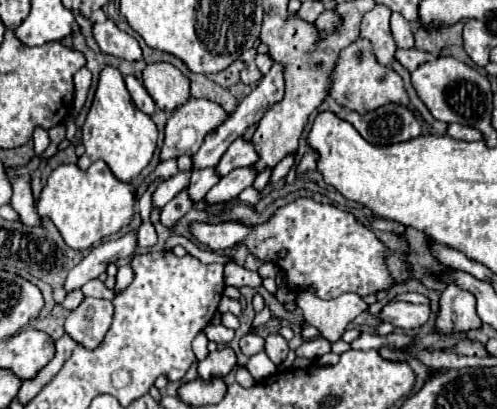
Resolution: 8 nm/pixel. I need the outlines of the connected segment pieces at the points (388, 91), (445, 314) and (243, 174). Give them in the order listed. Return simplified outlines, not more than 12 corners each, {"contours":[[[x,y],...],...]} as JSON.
{"contours":[[[357,39],[339,53],[329,95],[361,115],[409,109],[401,77]],[[455,283],[439,297],[433,329],[443,335],[481,329],[475,297]],[[233,169],[209,189],[209,205],[235,199],[253,185],[255,171]]]}

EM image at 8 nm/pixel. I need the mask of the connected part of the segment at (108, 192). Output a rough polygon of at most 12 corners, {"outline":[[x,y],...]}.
{"outline":[[105,161],[59,165],[39,195],[71,249],[89,249],[135,213]]}

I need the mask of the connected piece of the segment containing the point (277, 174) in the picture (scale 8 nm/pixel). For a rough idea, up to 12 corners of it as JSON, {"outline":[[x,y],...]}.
{"outline":[[293,155],[285,157],[271,173],[269,185],[285,179],[293,167]]}

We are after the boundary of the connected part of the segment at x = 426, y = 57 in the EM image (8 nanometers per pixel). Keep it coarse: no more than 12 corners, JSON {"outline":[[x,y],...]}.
{"outline":[[399,49],[395,59],[407,69],[415,71],[437,55],[419,49]]}

